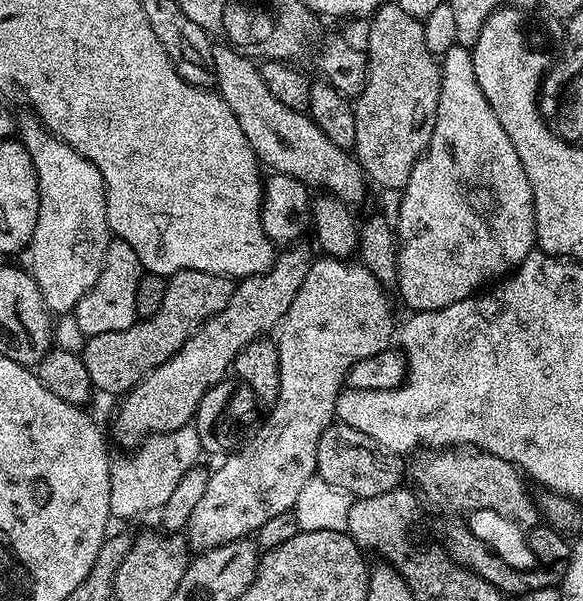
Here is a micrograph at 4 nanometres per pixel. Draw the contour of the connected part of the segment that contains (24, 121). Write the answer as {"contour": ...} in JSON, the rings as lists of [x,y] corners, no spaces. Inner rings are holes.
{"contour":[[[25,112],[17,114],[16,129],[28,155],[32,155],[38,176],[38,218],[28,246],[28,272],[36,279],[51,314],[69,314],[100,275],[106,248],[112,240],[110,224],[106,218],[106,188],[100,171],[91,161],[49,133],[33,112]]]}

